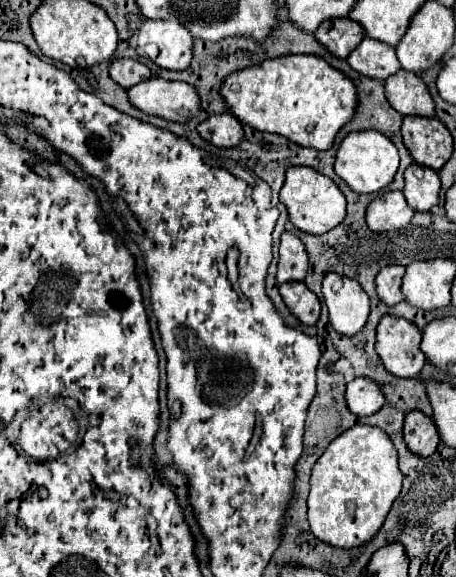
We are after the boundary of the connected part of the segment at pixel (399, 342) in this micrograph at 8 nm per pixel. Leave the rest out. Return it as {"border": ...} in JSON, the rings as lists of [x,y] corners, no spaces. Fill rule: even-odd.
{"border":[[[386,315],[378,325],[376,351],[382,365],[396,377],[418,377],[426,361],[420,341],[422,331],[412,321]]]}

